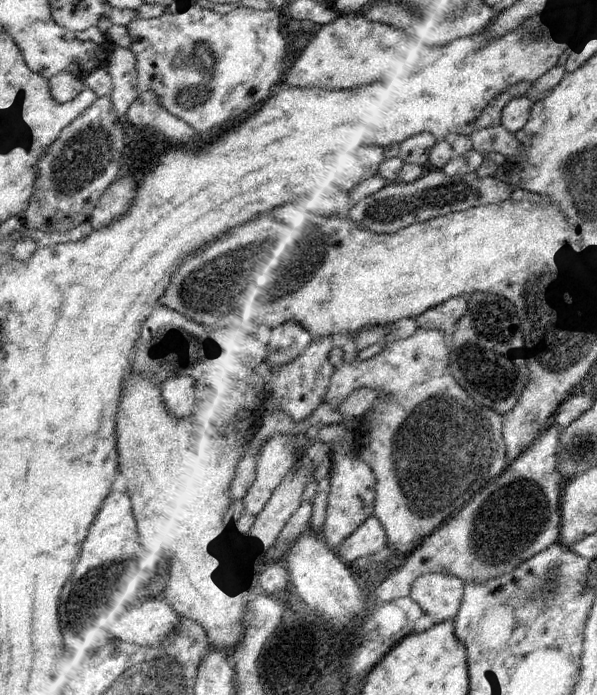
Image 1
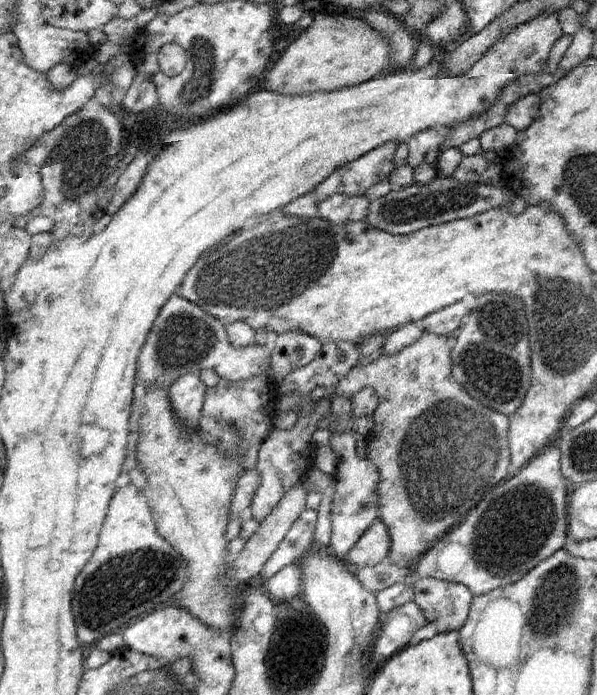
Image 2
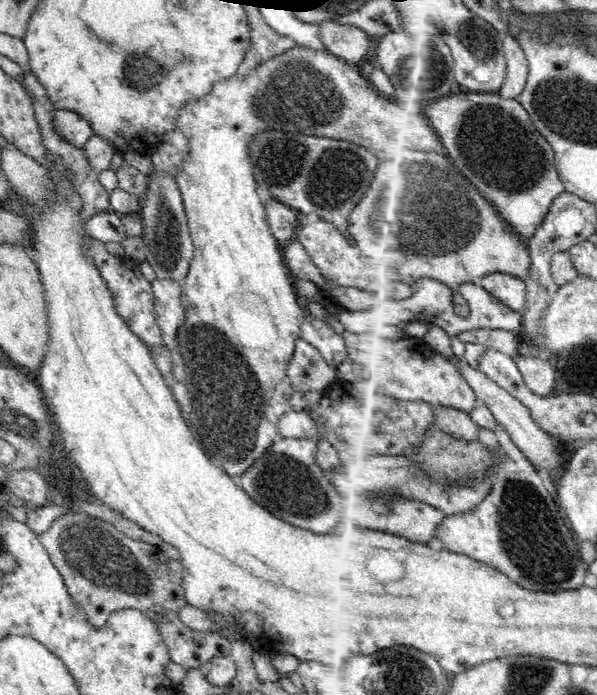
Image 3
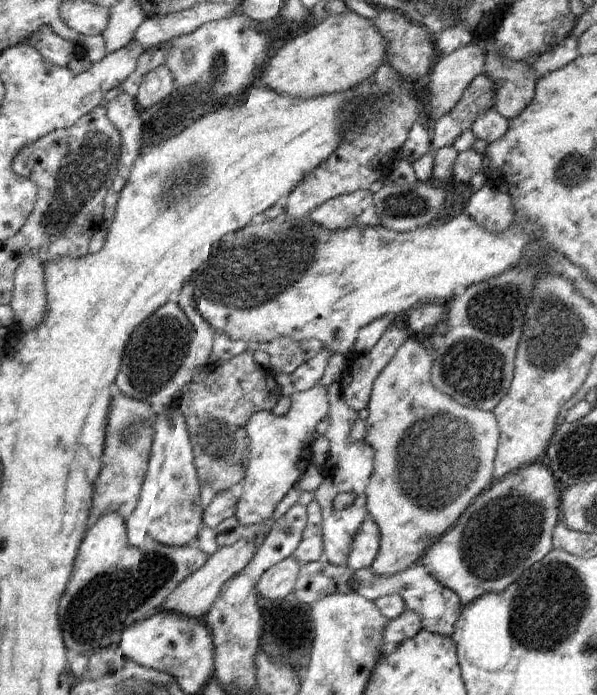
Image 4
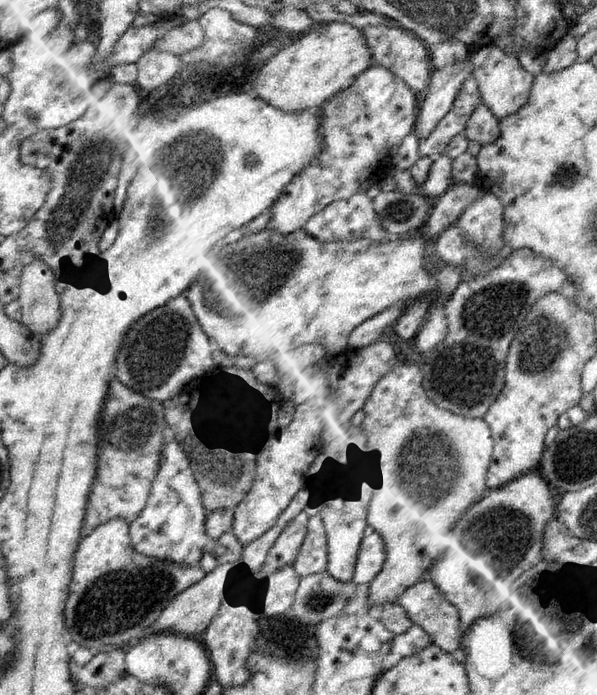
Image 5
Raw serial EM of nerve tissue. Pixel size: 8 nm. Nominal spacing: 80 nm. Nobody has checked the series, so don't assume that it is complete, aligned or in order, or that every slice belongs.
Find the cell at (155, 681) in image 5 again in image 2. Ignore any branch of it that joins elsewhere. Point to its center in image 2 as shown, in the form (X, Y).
(170, 634)

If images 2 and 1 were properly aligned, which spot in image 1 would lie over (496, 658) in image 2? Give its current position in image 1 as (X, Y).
(489, 655)

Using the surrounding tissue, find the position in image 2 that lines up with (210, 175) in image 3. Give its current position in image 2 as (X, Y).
(482, 248)

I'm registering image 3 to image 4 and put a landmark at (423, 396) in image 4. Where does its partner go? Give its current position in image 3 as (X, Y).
(361, 234)

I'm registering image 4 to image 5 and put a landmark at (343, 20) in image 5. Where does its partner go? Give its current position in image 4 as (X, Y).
(348, 16)

